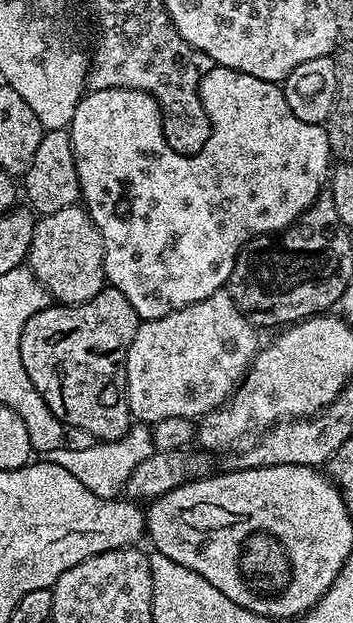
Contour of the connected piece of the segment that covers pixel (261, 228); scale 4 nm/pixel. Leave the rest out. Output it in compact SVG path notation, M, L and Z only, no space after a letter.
M214 65L213 70L207 72L207 76L203 76L200 91L201 98L205 102L205 111L213 125L213 131L205 147L198 154L192 154L190 158L175 152L167 144L161 123L161 109L147 92L127 88L90 89L77 106L71 123L73 155L81 185L80 201L89 211L93 223L97 225L105 241L105 277L108 285L123 292L123 296L131 300L131 308L135 308L138 319L147 322L159 320L172 310L182 310L199 300L207 300L207 296L222 289L233 274L241 249L248 246L252 238L276 235L285 227L290 226L292 222L296 222L297 217L316 198L322 197L321 185L324 182L326 185L331 174L331 155L326 127L315 122L299 120L299 116L291 112L291 104L287 104L285 91L278 83L259 80L259 76L251 76L247 72L239 72L226 66Z

